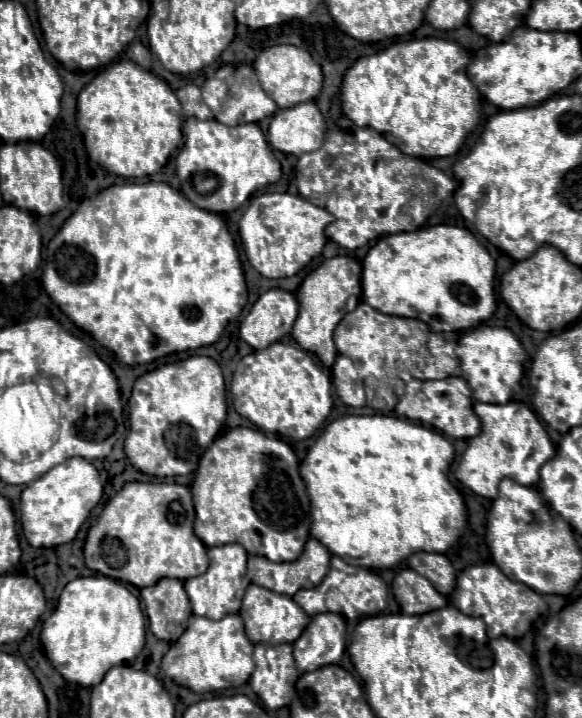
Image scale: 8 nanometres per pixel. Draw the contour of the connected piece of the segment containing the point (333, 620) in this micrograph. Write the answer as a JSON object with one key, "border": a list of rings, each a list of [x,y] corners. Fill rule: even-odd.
{"border":[[[316,614],[302,636],[292,644],[300,672],[312,672],[326,664],[338,664],[344,654],[346,626],[340,614]]]}

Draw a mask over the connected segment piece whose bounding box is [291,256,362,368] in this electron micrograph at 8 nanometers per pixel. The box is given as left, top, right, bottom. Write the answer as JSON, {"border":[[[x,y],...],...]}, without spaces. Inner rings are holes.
{"border":[[[334,256],[322,262],[320,268],[316,268],[312,274],[308,274],[302,282],[302,286],[296,292],[300,312],[294,322],[291,335],[300,348],[316,354],[324,366],[332,366],[336,360],[336,346],[332,340],[332,332],[336,324],[342,320],[342,316],[350,310],[354,310],[360,302],[360,274],[362,266],[352,256]]]}

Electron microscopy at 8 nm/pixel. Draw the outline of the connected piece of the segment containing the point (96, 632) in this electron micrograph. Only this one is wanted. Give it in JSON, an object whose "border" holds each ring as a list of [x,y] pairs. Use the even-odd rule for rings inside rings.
{"border":[[[102,574],[76,578],[66,584],[56,610],[42,624],[40,642],[52,666],[68,682],[92,688],[110,668],[136,660],[146,644],[146,618],[140,600],[122,582]]]}

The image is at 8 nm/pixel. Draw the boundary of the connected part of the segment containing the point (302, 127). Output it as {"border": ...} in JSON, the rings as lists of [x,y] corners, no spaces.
{"border":[[[308,101],[294,108],[278,110],[272,116],[267,140],[273,150],[300,156],[322,146],[324,130],[324,116],[320,114],[314,101]]]}

